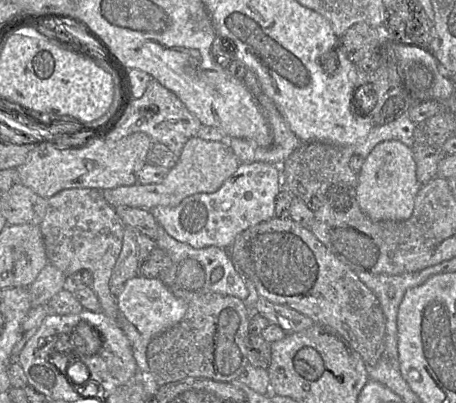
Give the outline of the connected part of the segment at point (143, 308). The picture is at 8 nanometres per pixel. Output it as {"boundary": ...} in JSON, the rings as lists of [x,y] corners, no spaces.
{"boundary":[[[137,275],[127,280],[116,296],[120,313],[132,323],[143,337],[152,339],[179,323],[187,313],[188,302],[176,297],[159,278]]]}

